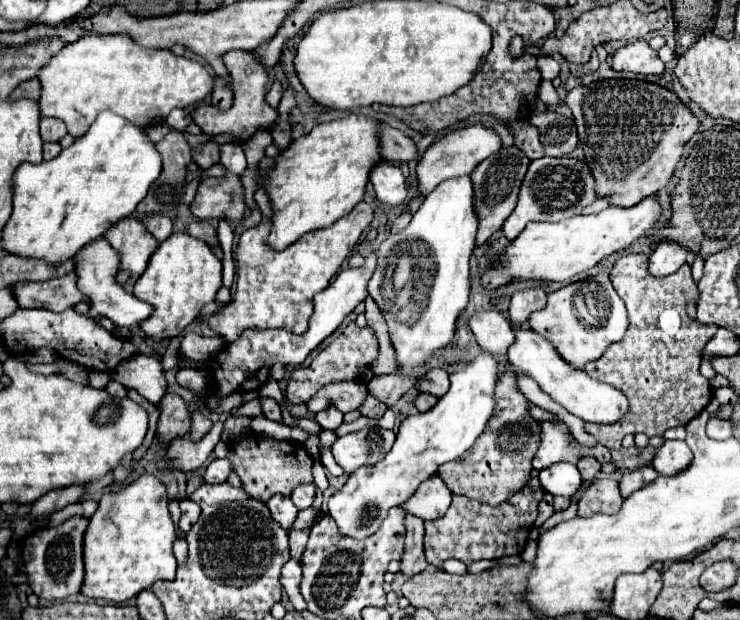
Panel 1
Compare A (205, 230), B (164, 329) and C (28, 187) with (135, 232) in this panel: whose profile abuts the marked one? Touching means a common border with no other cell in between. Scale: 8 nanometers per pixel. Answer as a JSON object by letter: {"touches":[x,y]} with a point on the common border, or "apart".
{"A":"apart","B":{"touches":[148,261]},"C":{"touches":[115,223]}}

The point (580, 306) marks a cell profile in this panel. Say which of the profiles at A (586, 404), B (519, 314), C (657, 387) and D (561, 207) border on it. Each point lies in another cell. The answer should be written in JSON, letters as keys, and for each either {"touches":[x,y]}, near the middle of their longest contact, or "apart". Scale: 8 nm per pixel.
{"A":{"touches":[554,348]},"B":{"touches":[537,310]},"C":{"touches":[626,327]},"D":"apart"}

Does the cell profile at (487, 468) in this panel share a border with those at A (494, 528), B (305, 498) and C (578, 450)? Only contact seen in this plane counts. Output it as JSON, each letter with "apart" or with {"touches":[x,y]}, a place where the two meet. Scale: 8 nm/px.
{"A":{"touches":[488,503]},"B":"apart","C":{"touches":[538,444]}}

